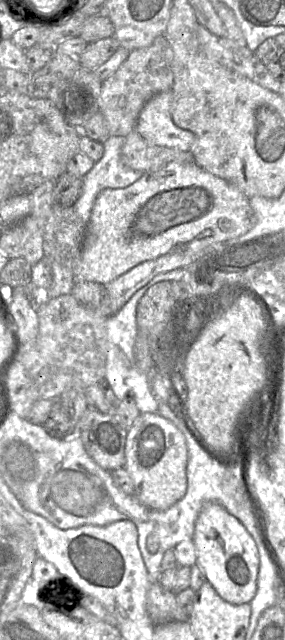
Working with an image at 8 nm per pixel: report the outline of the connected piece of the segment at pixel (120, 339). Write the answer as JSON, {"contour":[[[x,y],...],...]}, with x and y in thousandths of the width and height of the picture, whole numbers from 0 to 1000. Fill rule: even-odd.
{"contour":[[[509,445],[474,456],[449,472],[372,502],[372,522],[382,547],[372,558],[368,592],[393,606],[414,627],[463,622],[495,645],[551,645],[554,630],[540,623],[516,588],[481,573],[470,556],[470,541],[484,522],[477,483],[523,445]]]}

